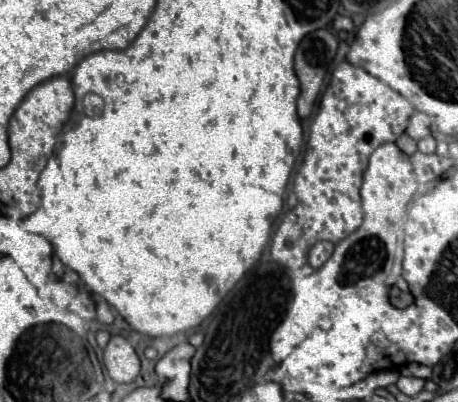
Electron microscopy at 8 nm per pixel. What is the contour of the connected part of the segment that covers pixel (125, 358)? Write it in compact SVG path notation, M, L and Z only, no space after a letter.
M115 334L103 350L103 362L115 382L133 382L139 374L139 358L127 338Z

